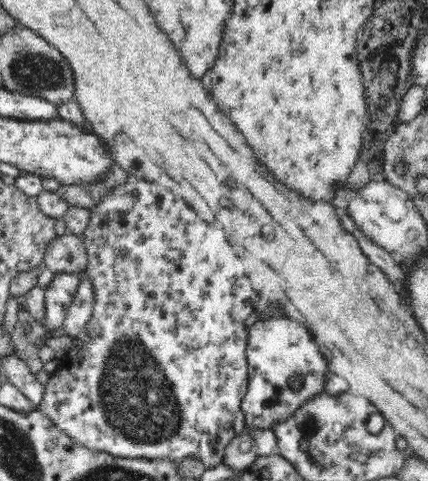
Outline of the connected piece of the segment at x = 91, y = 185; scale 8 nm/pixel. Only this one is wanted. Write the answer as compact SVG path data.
M112 160L110 167L100 171L94 179L80 181L80 183L62 183L59 191L69 205L81 205L92 209L94 203L104 195L108 187L124 179L126 179L126 171Z

